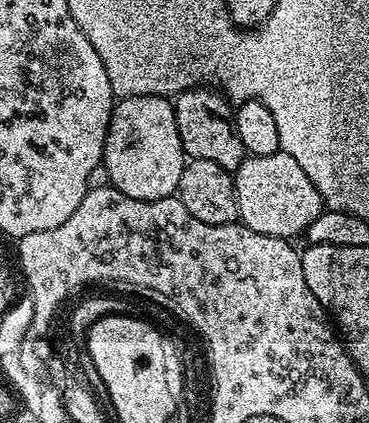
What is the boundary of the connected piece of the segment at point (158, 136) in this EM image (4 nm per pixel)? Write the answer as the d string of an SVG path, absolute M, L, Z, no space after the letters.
M137 95L116 100L115 110L111 112L101 163L108 168L110 184L133 199L156 201L172 196L178 190L181 171L185 164L177 119L174 118L174 104L163 95Z

